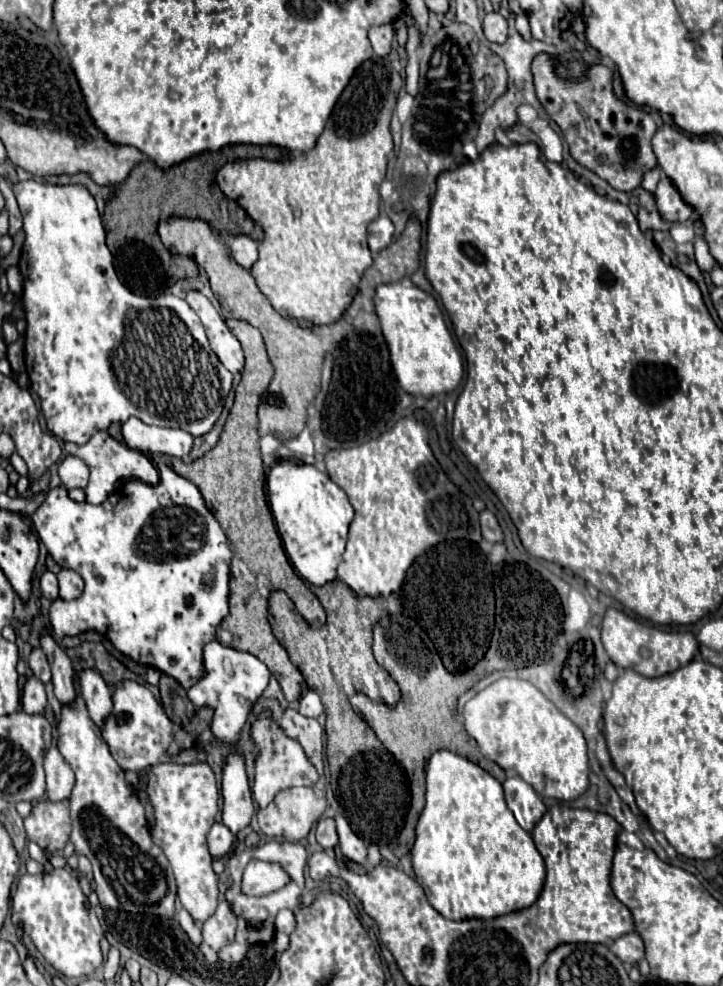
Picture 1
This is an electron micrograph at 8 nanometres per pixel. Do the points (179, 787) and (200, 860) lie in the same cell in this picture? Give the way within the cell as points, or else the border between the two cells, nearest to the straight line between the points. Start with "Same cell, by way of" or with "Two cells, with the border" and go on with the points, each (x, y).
Same cell, by way of (171, 805)

